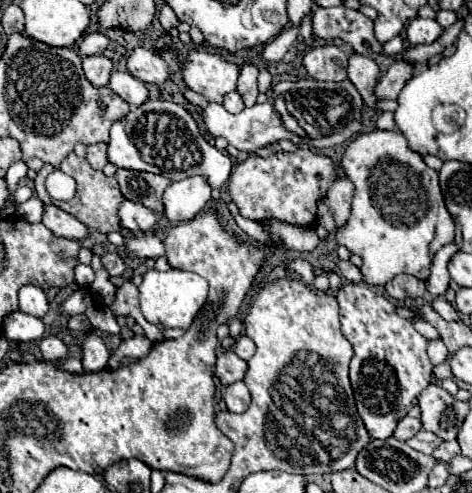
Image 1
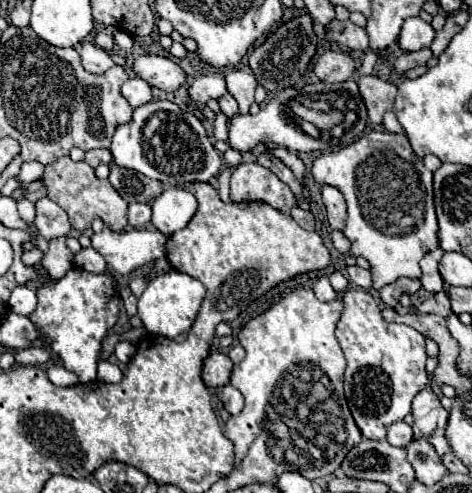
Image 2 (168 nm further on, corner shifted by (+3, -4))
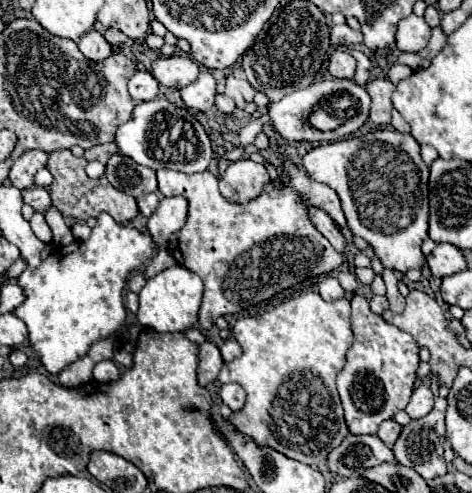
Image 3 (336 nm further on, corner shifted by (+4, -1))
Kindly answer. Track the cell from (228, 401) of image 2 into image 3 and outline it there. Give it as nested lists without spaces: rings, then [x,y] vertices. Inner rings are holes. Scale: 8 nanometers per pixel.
[[[223,384],[219,390],[219,396],[221,396],[223,404],[227,404],[233,412],[241,410],[241,406],[245,404],[245,390],[237,384]]]

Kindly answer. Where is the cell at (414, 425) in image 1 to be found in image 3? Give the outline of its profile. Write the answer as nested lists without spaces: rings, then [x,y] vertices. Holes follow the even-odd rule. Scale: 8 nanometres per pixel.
[[[385,420],[385,422],[379,426],[377,436],[379,436],[387,446],[393,446],[393,444],[397,442],[397,438],[399,438],[401,430],[403,430],[403,426],[401,426],[401,424],[397,424],[395,420]]]

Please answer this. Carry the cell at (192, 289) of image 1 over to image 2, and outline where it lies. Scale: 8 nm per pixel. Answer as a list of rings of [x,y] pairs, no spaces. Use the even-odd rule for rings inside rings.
[[[172,269],[164,275],[158,275],[156,279],[152,279],[148,283],[146,291],[138,299],[138,315],[150,333],[174,339],[176,335],[190,331],[190,327],[198,315],[200,303],[204,299],[204,293],[206,293],[206,289],[198,279]]]

